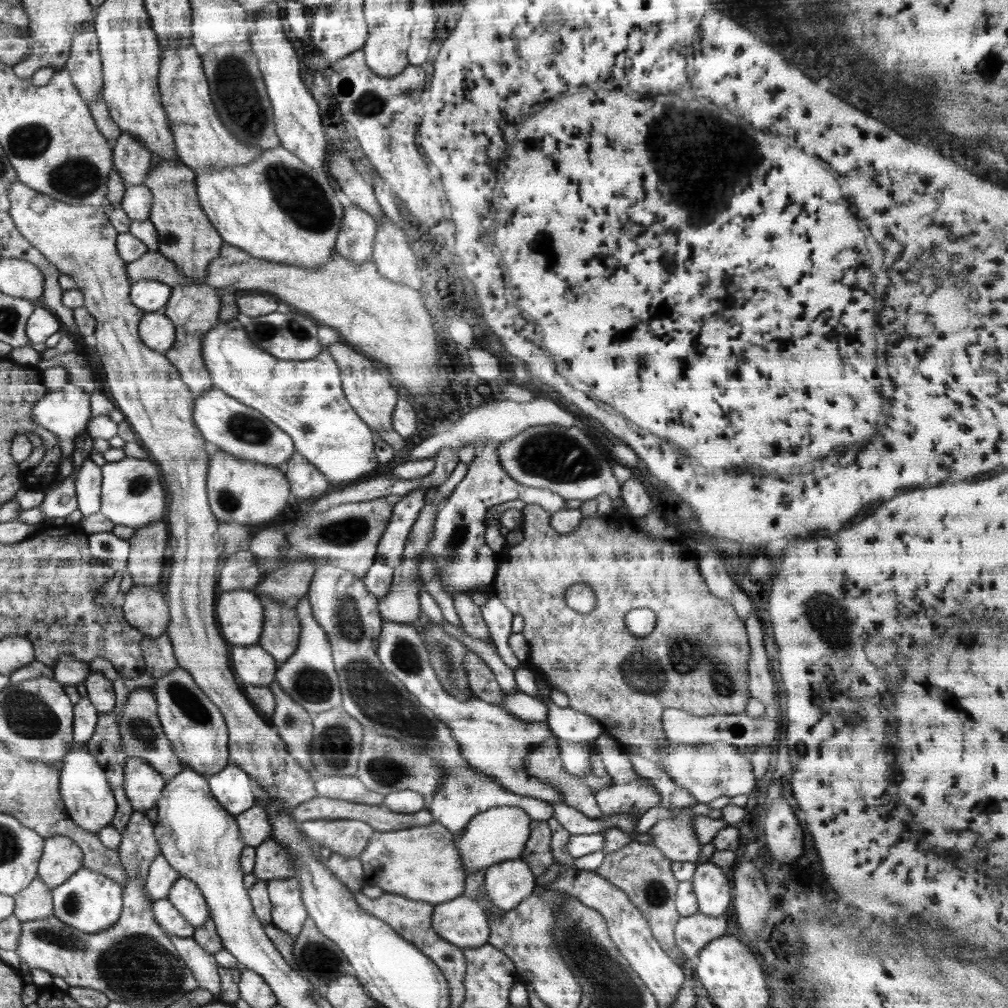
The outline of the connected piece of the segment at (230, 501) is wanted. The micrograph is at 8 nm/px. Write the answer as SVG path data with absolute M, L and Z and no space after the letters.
M217 450L208 462L206 490L211 511L222 522L257 525L272 521L288 504L290 484L281 468L242 460Z

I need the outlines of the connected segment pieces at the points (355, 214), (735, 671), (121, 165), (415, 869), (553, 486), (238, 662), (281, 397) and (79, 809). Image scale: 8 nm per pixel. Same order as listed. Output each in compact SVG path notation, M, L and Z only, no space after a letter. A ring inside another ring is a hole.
M355 205L346 207L336 240L337 254L358 265L372 261L377 228L378 223L371 214Z
M526 503L521 512L523 513L523 522L520 529L523 531L523 541L516 545L516 548L520 550L520 554L510 552L508 560L505 558L503 560L500 559L495 576L496 580L493 580L492 584L496 584L495 595L500 598L512 613L524 617L522 634L526 637L530 649L527 667L531 668L536 677L544 677L546 683L552 686L552 688L562 690L568 697L570 707L594 717L602 725L604 733L620 743L622 747L630 744L630 748L633 749L636 746L656 746L658 742L667 742L662 726L662 715L666 709L684 710L687 713L700 717L716 713L729 715L744 712L746 703L751 698L748 690L749 672L746 670L748 668L748 658L750 658L750 646L748 646L749 642L745 624L742 620L738 620L736 612L732 610L732 606L726 600L720 600L720 598L710 594L710 590L704 584L702 572L698 570L696 562L684 558L680 546L676 546L674 542L650 539L647 534L642 534L642 531L639 531L634 525L618 526L612 519L602 519L597 516L583 518L580 521L580 525L574 531L560 534L554 530L554 527L550 527L552 513L544 510L540 505ZM574 584L586 584L594 592L598 602L600 602L600 606L598 606L597 602L595 610L586 614L576 612L570 608L566 604L564 596L566 590ZM634 608L652 608L656 618L658 618L654 632L644 636L644 638L640 638L640 640L626 630L626 622L624 622L626 613ZM650 652L656 656L656 660L658 660L656 668L660 668L658 672L664 672L664 678L660 678L660 674L654 672L654 662L650 662Z
M122 132L116 143L112 144L114 168L119 172L125 186L143 184L148 176L155 157L150 150L130 134Z
M439 822L397 831L376 830L360 853L359 859L366 882L370 886L379 886L384 893L399 894L431 905L464 894L466 876L460 854L454 844L454 835Z
M538 424L528 426L524 432L518 436L498 443L498 459L504 471L517 483L524 486L543 488L559 494L562 499L578 499L586 501L596 498L600 494L608 494L611 500L620 500L620 483L616 480L612 467L606 456L600 456L600 450L580 432L578 428L562 428L554 424Z
M259 644L235 646L230 654L232 669L242 685L269 685L275 681L278 661Z
M240 319L219 322L206 334L202 343L202 359L210 371L210 379L214 386L245 406L258 410L280 430L287 432L292 437L295 452L311 461L326 476L332 490L366 479L378 466L379 462L374 454L374 443L377 440L375 433L347 402L340 369L327 346L322 348L318 357L305 361L283 361L250 343Z
M74 742L72 750L62 758L59 772L61 798L70 819L78 826L85 827L91 833L101 832L106 825L113 823L117 813L117 798L109 786L108 776L97 762L97 757L87 749L84 743Z

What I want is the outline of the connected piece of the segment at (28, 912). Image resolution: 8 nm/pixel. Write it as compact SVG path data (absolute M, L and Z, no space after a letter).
M37 876L31 885L13 896L14 916L21 921L36 921L53 914L53 893Z

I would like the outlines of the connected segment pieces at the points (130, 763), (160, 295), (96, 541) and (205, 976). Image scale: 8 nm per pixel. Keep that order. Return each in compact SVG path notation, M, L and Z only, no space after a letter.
M127 758L123 771L125 796L133 811L145 812L157 805L166 782L143 758Z
M146 279L132 283L132 290L129 294L133 306L145 312L163 311L170 296L170 286L158 280Z
M106 531L89 535L89 549L90 554L99 561L126 562L131 547L128 541Z
M167 934L174 948L178 951L181 959L186 966L192 971L198 986L212 992L213 996L218 999L220 992L220 975L218 972L218 963L212 953L205 951L200 945L196 944L193 937L180 939L174 934Z

